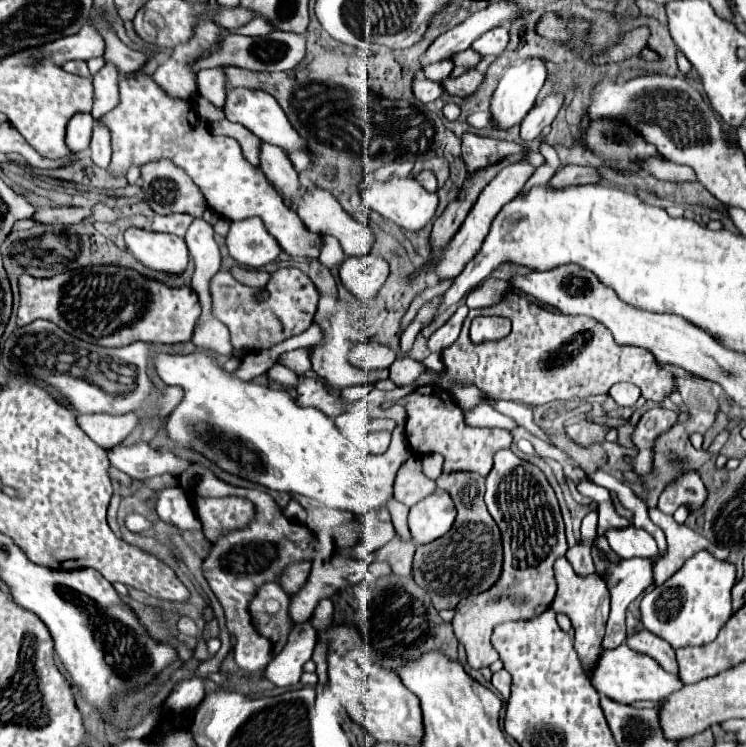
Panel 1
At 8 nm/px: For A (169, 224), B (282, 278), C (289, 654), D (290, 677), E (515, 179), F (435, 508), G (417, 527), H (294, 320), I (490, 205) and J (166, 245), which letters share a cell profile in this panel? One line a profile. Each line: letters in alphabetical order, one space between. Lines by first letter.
A
B H
C D
E I
F G
J

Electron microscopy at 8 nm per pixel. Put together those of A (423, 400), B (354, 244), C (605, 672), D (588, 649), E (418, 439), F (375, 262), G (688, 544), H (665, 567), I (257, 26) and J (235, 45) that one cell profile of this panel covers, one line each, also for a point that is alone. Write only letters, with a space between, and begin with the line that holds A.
A E
B
C
D
F
G H
I
J

